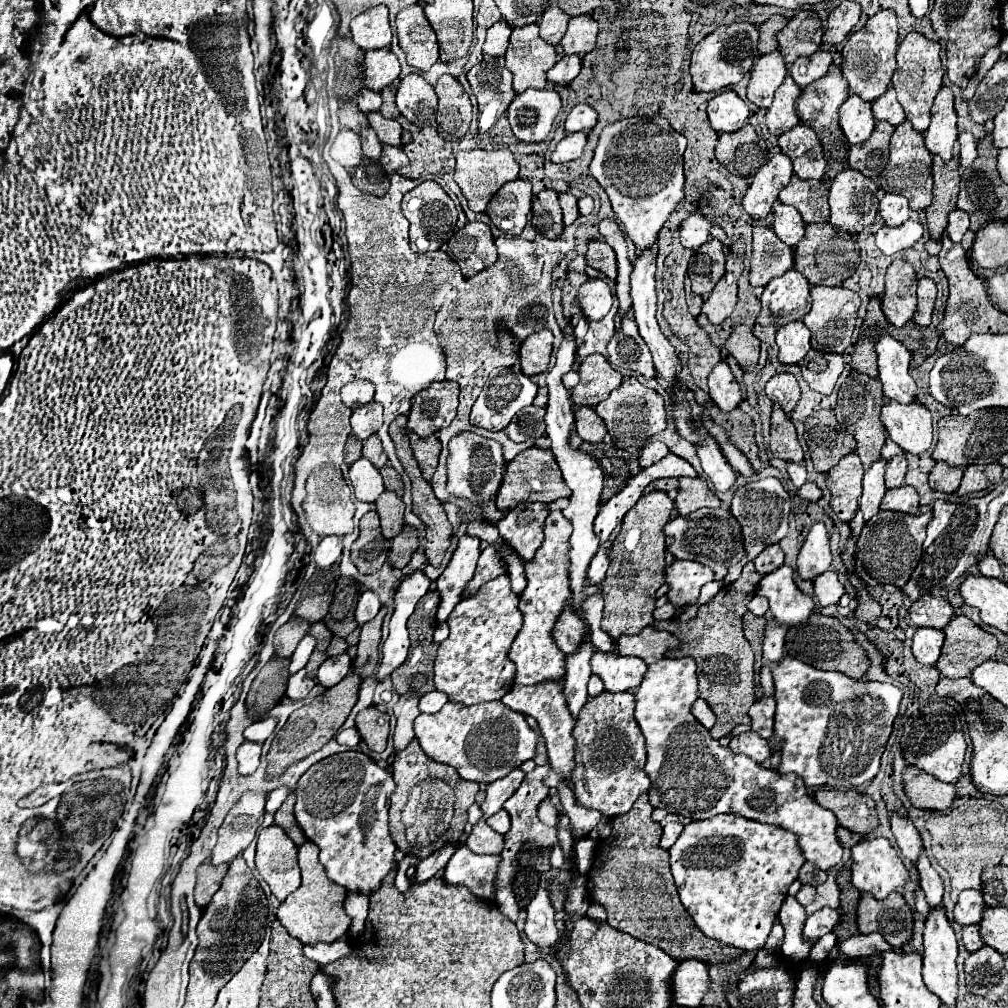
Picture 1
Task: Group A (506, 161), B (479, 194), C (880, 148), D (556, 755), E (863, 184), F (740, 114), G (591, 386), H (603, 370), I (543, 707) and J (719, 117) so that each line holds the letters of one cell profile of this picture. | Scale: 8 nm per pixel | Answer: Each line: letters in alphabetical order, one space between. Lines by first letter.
A B
C
D I
E
F J
G H

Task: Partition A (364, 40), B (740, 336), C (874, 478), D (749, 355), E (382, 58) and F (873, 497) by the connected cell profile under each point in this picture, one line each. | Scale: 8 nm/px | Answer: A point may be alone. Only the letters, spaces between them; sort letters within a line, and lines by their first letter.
A
B D
C F
E

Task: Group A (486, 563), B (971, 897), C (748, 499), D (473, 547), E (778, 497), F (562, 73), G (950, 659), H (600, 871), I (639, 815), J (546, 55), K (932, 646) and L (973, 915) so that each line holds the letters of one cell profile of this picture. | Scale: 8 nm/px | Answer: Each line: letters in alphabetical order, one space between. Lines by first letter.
A
B L
C E
D
F
G
H I
J
K

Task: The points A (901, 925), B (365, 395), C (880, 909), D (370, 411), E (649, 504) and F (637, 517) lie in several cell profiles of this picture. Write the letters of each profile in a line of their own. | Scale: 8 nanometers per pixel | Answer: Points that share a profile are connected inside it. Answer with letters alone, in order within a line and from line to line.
A C
B
D
E F

